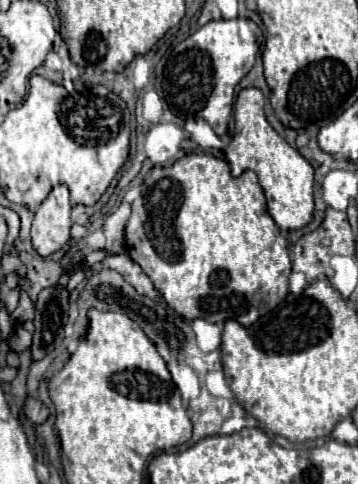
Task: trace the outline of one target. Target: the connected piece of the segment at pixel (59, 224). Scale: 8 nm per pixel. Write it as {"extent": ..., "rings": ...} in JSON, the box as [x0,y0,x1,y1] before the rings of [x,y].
{"extent":[32,185,70,257],"rings":[[[56,185],[32,221],[32,247],[38,255],[48,257],[70,241],[70,209],[66,185]]]}

